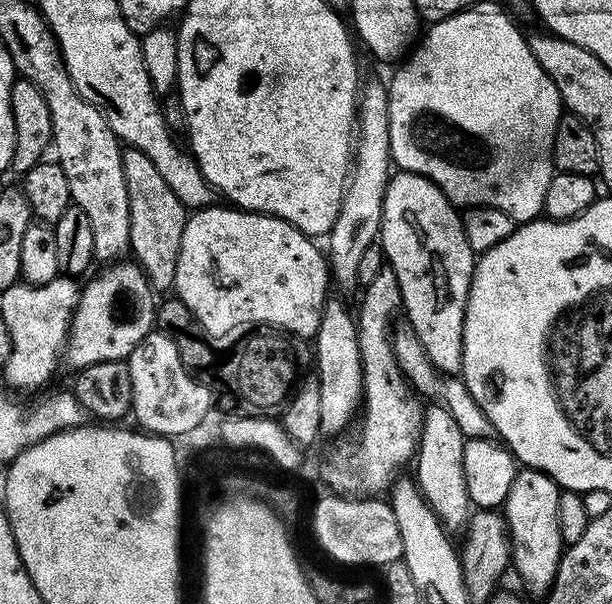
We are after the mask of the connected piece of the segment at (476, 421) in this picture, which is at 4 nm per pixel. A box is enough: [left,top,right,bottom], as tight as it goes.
[389,314,495,440]

